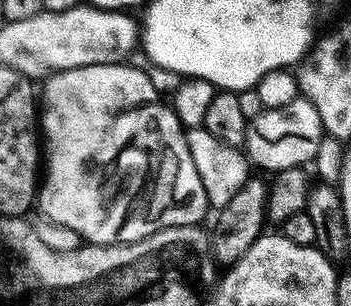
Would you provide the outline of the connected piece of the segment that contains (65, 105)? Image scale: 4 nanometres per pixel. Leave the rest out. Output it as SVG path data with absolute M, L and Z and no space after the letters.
M128 63L124 64L96 64L95 66L83 66L82 68L66 68L64 70L57 70L52 73L53 76L45 84L45 96L43 92L43 111L39 116L39 124L43 129L43 148L47 155L43 160L43 183L39 188L39 208L41 204L41 212L50 220L50 225L56 226L58 229L69 229L77 232L82 241L89 244L130 244L131 242L139 242L143 238L147 238L151 234L155 234L164 228L174 228L175 226L191 226L192 224L201 224L204 221L205 211L210 211L211 205L207 198L207 190L203 190L203 182L199 179L199 170L195 170L195 162L191 162L191 150L187 146L187 138L185 137L186 129L183 127L181 120L174 114L172 107L168 103L152 104L153 99L158 99L159 93L155 86L148 80L148 74L140 67L130 66Z

